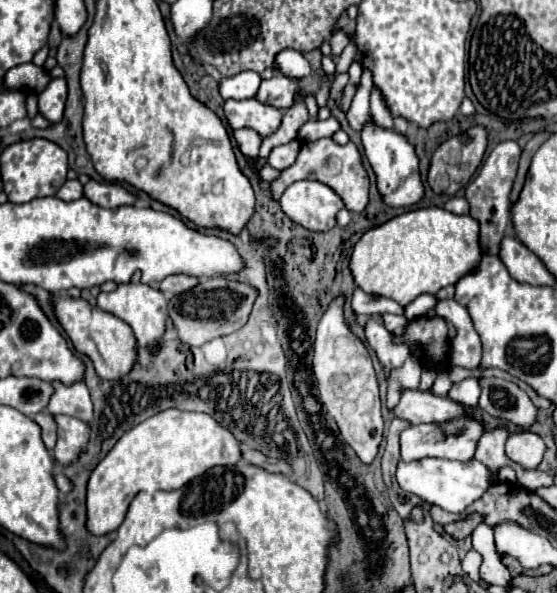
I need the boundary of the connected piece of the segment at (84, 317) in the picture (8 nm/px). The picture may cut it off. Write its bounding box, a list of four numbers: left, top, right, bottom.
[53,296,137,380]

